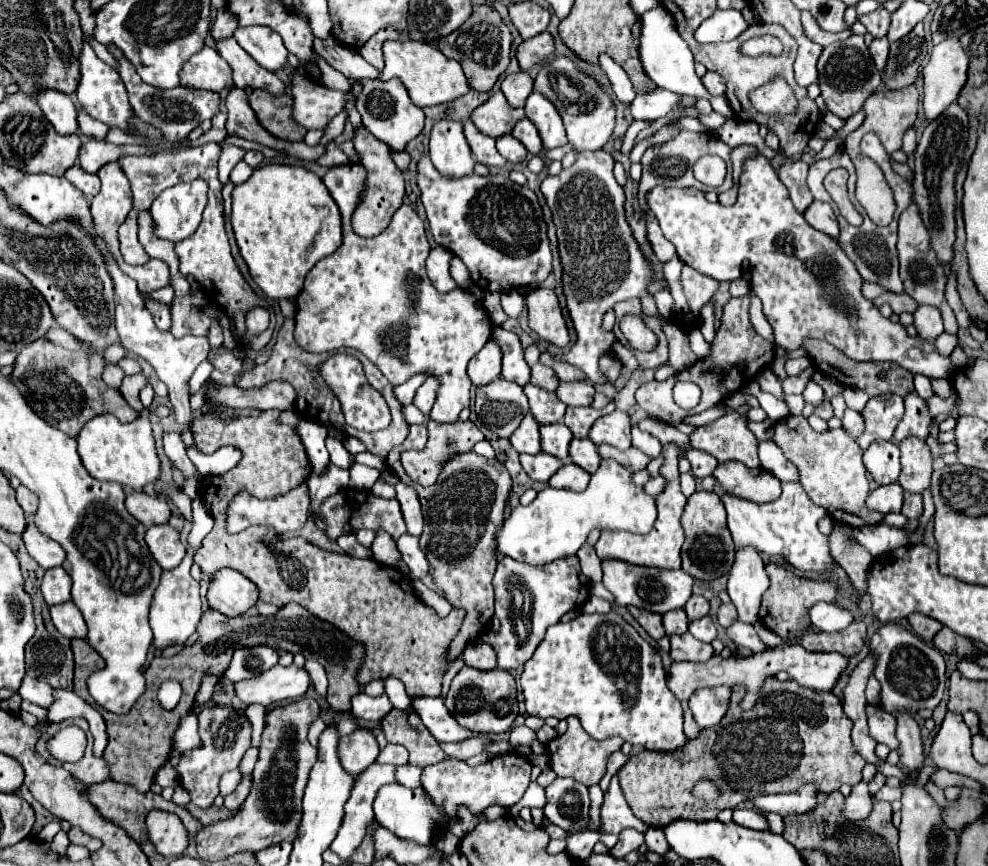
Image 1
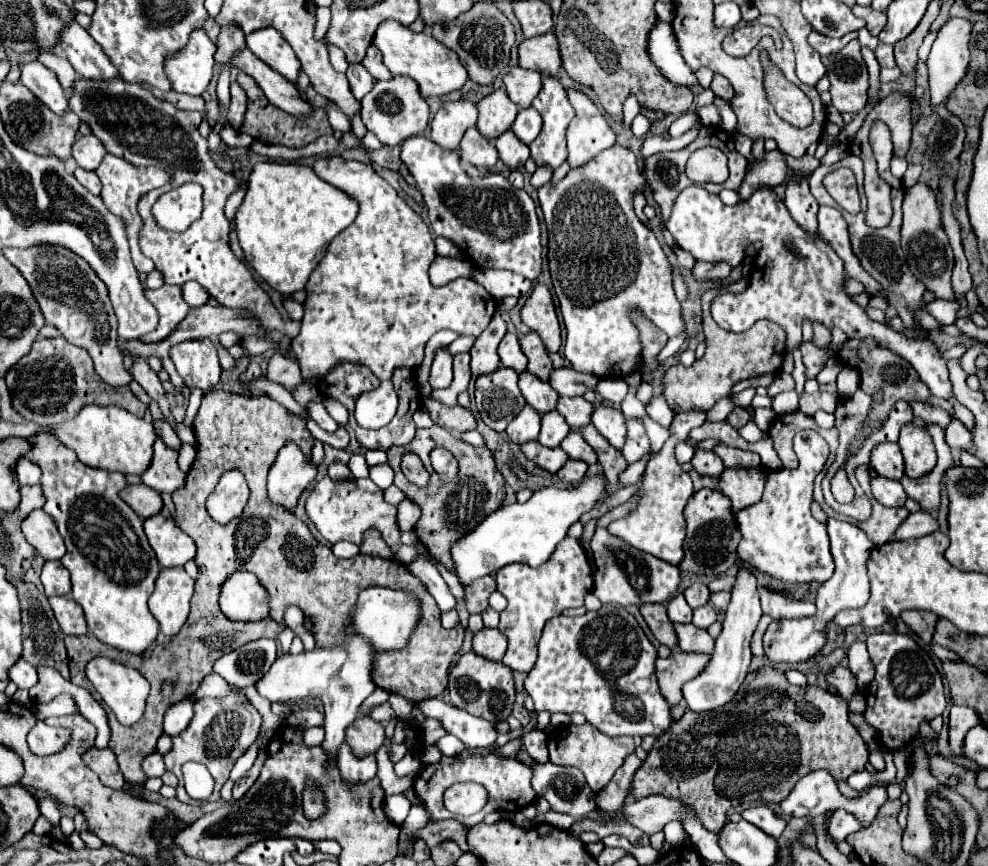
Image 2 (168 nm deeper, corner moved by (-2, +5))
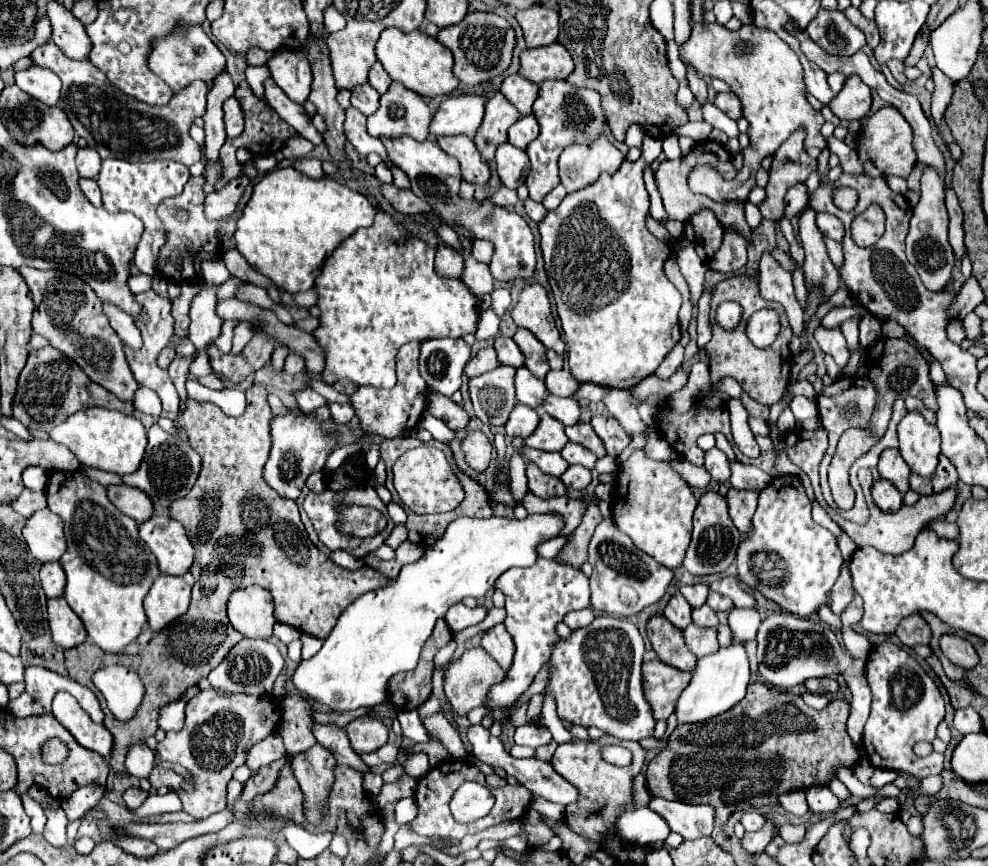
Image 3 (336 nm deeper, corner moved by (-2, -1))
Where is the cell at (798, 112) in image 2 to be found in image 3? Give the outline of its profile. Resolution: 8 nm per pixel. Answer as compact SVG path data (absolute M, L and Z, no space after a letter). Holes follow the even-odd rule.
M795 131L773 155L773 165L769 169L769 183L765 187L765 201L759 205L759 211L765 219L781 219L783 215L783 197L785 191L799 183L805 181L807 175L815 169L817 161L811 159L805 149L805 131Z

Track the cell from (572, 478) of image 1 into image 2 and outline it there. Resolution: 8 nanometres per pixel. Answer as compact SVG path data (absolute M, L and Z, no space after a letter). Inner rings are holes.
M569 459L569 461L563 465L563 469L559 469L557 477L559 477L561 481L577 483L577 481L581 481L581 479L585 477L585 473L587 473L587 463L585 463L585 461Z

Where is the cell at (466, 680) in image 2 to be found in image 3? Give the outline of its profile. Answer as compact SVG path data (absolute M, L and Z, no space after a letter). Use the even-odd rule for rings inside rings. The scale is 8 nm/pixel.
M481 647L469 649L469 651L463 653L461 659L451 663L451 667L447 669L445 695L447 695L447 699L449 699L455 713L467 715L471 709L485 705L487 697L489 697L489 689L495 683L501 683L503 679L505 679L505 671L495 663L495 659L491 659Z

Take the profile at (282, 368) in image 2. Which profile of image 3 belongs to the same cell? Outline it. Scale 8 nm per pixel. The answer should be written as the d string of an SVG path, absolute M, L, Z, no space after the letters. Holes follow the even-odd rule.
M287 355L287 359L285 359L285 373L287 375L291 375L291 377L295 377L297 373L301 373L305 369L305 363L303 363L303 359L299 359L299 355Z

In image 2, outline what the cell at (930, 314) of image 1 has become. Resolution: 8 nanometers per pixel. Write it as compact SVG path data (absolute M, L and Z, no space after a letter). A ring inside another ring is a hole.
M935 299L933 303L927 305L927 311L929 311L937 321L941 321L943 325L951 325L951 323L955 323L955 319L957 319L957 311L959 311L959 309L961 309L959 299L953 299L953 301Z

